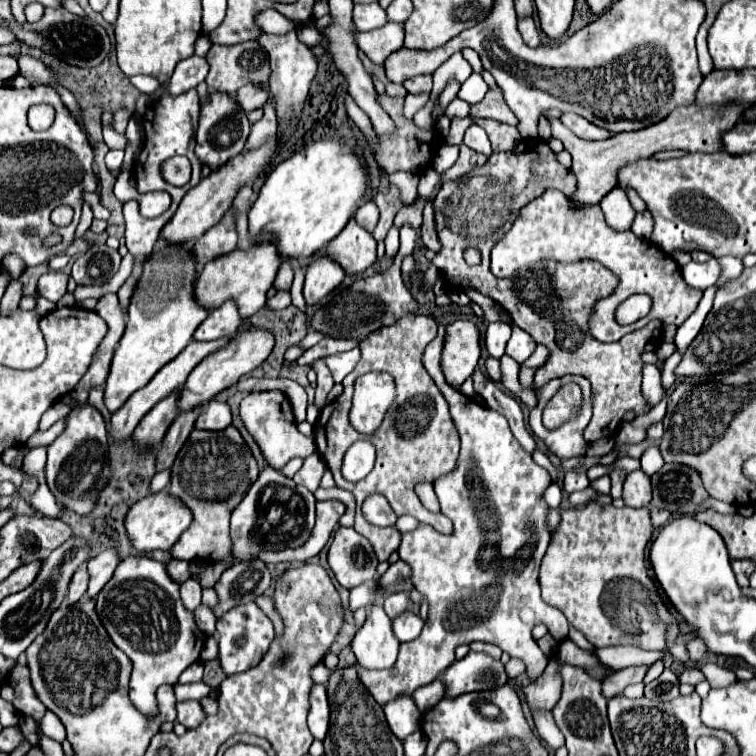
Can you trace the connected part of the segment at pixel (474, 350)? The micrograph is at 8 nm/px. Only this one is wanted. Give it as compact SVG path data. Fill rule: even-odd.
M456 320L446 326L446 338L440 358L440 368L446 382L460 390L462 382L474 372L480 358L480 334L474 322Z

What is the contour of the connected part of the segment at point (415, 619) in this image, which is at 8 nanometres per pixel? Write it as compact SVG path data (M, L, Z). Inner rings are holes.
M406 610L404 614L400 614L398 618L392 620L394 636L396 636L400 642L410 642L410 640L414 640L414 638L420 634L422 626L424 626L422 618L420 618L418 614L408 612L408 610Z

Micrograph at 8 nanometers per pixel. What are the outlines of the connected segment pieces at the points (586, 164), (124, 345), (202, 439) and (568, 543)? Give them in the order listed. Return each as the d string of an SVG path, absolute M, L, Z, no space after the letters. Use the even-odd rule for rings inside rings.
M730 102L726 106L714 106L714 112L710 110L710 106L706 106L706 108L696 106L696 104L680 106L670 116L660 120L658 124L652 124L652 126L648 126L644 130L636 130L636 132L622 132L622 134L616 134L602 142L580 140L558 118L548 116L548 122L552 126L552 138L562 140L564 148L572 154L572 172L578 178L578 190L570 198L576 204L588 204L588 206L598 204L604 198L604 194L608 194L616 186L618 178L616 172L620 168L636 162L640 158L648 158L652 154L655 159L667 160L680 158L688 152L718 152L720 134L730 130L738 122L740 114L744 112L744 106L738 102ZM700 110L704 110L704 112L700 112ZM660 150L671 151L660 152Z
M164 240L156 246L166 248L156 248L146 260L142 280L138 280L136 292L130 300L124 336L114 350L104 390L104 404L110 414L114 414L136 390L146 386L164 364L174 360L208 316L208 312L194 300L196 262L190 250L186 246L168 246Z
M228 426L226 430L220 430L220 432L208 432L208 430L194 428L190 432L186 444L178 452L170 472L172 472L172 478L170 478L168 494L174 496L176 500L180 500L192 512L192 524L186 528L186 532L182 532L180 540L170 548L170 556L176 560L186 560L186 562L202 562L202 560L204 562L208 562L208 560L220 562L222 560L226 564L226 568L234 566L236 560L232 556L230 514L258 478L258 464L250 452L250 448L246 446L244 438L240 436L240 432L234 426Z
M590 502L582 508L560 510L560 518L560 526L556 528L548 552L540 564L542 600L558 608L568 618L568 622L588 638L594 648L630 644L642 650L662 652L666 648L664 628L674 616L664 606L648 574L648 564L644 558L644 548L654 530L650 522L650 510L632 510L628 506L614 508L612 504L600 506L596 502Z

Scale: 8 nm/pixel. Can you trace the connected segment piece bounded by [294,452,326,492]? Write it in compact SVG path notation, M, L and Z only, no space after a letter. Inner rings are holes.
M314 452L312 456L308 456L304 460L302 468L294 476L294 482L300 484L300 486L304 486L304 488L308 488L310 492L314 492L318 488L318 484L320 484L320 478L324 474L324 468L326 468L324 460L320 460L320 454Z

